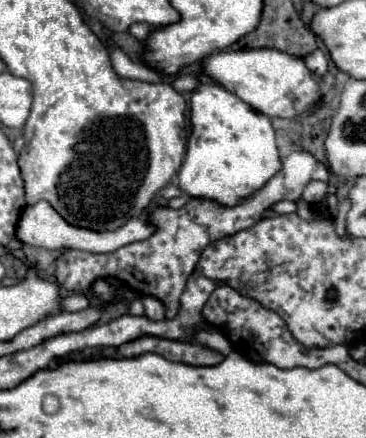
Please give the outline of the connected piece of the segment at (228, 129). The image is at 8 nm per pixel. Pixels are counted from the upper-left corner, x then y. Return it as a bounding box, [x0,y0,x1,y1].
[177,82,281,206]

